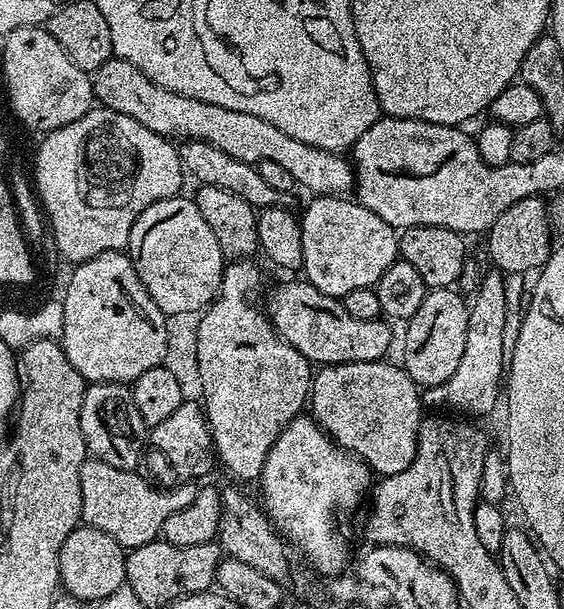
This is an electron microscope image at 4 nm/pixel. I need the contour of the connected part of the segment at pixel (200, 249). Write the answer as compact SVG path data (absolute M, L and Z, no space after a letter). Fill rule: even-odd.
M180 194L161 202L153 202L153 206L149 206L149 210L145 210L137 218L126 247L137 270L137 278L145 286L149 298L157 302L163 315L168 318L183 316L186 312L202 313L218 296L225 267L221 246L217 246L217 237L213 230L209 230L209 222L201 218L201 210L197 210L194 199L187 197L186 200L185 197L186 195Z

